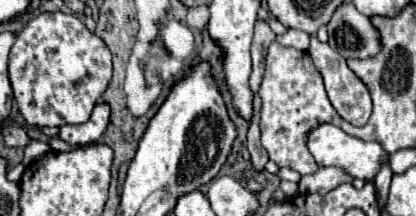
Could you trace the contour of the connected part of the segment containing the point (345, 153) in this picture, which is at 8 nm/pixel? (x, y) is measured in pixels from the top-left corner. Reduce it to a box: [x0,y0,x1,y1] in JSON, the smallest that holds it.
[308,125,388,179]

